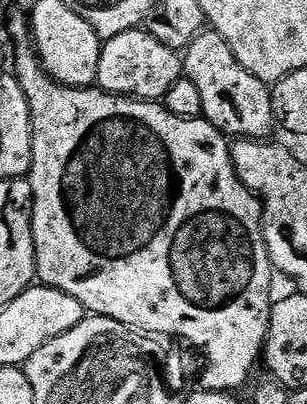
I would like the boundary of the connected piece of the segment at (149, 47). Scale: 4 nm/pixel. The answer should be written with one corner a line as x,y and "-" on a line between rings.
136,28
103,42
96,85
109,94
120,94
126,98
161,100
171,84
175,84
175,80
182,76
182,55
167,48
167,44
155,40
148,30

